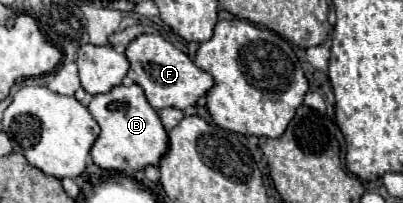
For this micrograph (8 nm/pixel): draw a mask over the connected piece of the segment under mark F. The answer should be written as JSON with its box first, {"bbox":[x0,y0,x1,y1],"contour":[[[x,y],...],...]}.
{"bbox":[126,34,214,110],"contour":[[[156,34],[136,36],[126,48],[126,58],[130,62],[128,76],[134,80],[134,84],[142,86],[146,100],[156,110],[162,108],[186,110],[188,106],[194,106],[200,96],[206,96],[206,92],[214,86],[214,80],[208,72],[200,70],[182,50],[174,48],[168,40]]]}

